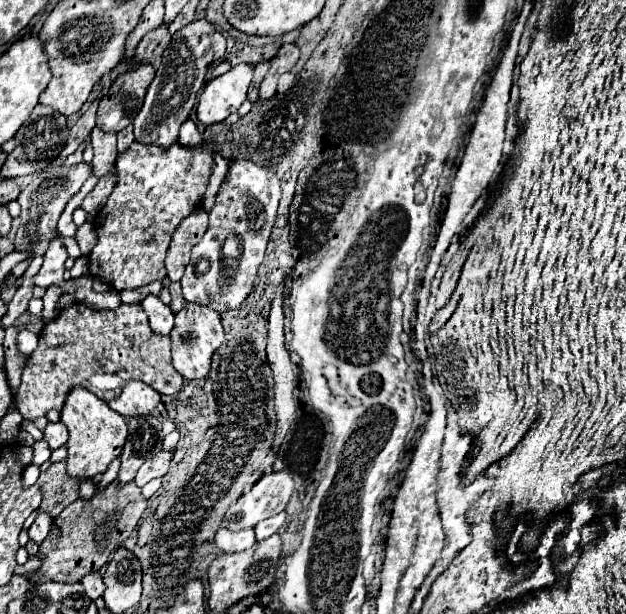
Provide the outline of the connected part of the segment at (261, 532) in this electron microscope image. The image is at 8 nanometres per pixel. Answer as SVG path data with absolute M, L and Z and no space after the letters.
M282 511L282 513L278 513L278 515L274 515L274 517L268 517L268 519L264 519L262 523L258 523L258 525L254 527L256 539L262 541L262 539L268 539L270 535L278 533L278 529L284 525L284 519L286 519L286 513Z

